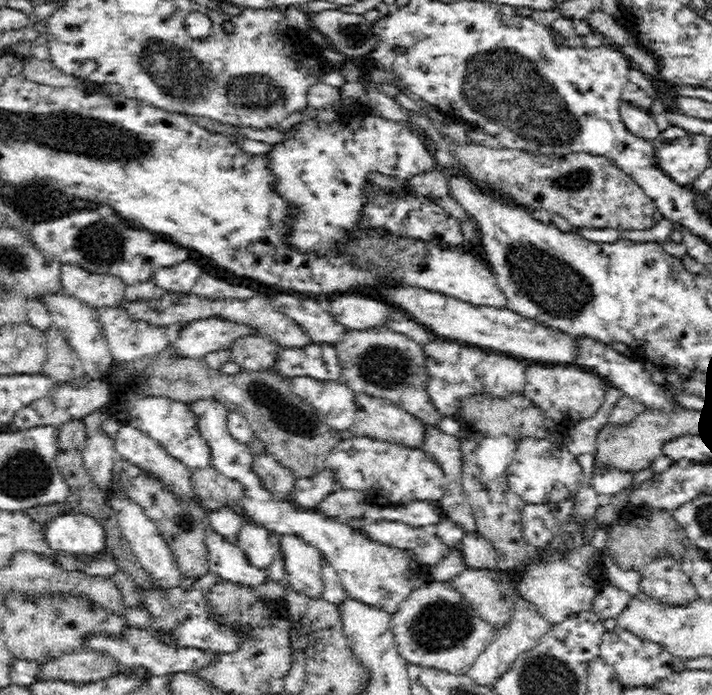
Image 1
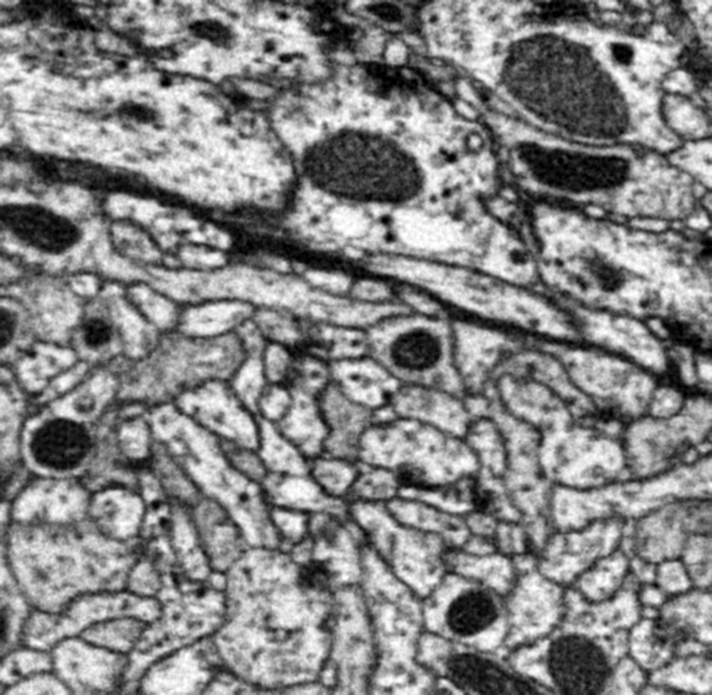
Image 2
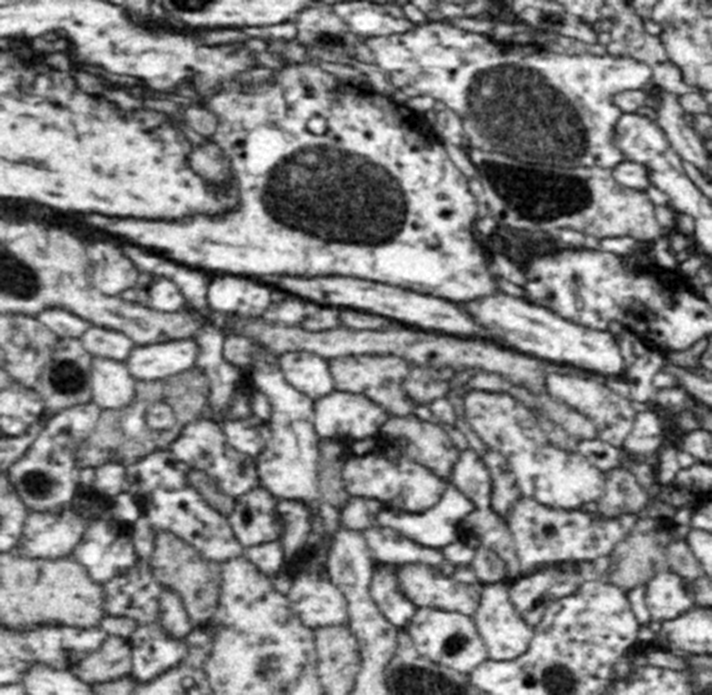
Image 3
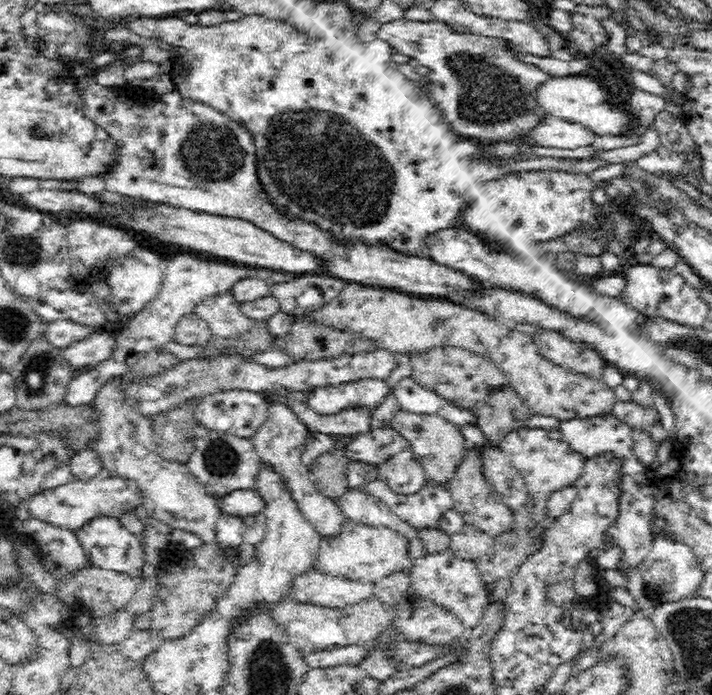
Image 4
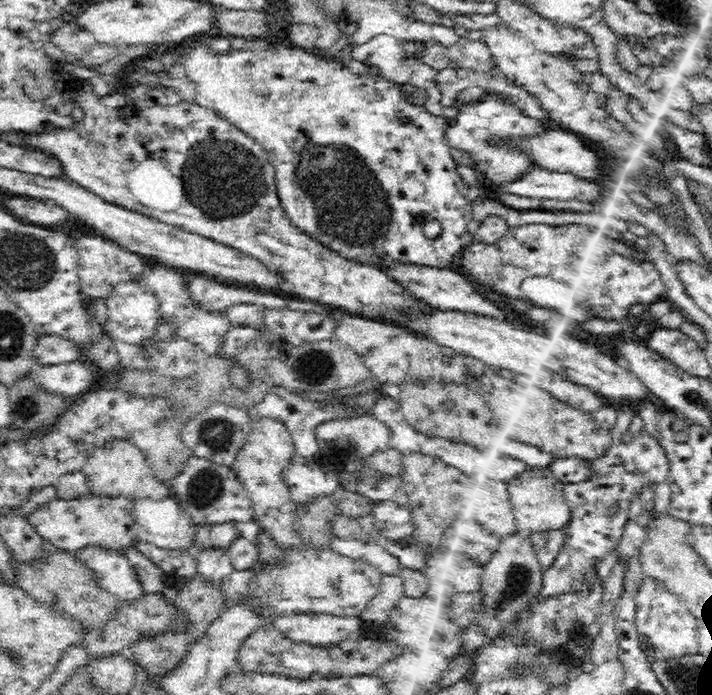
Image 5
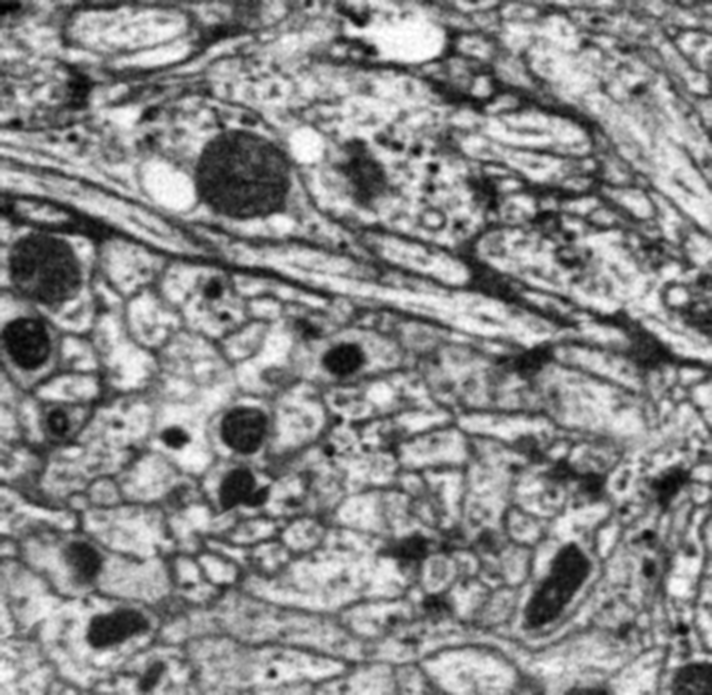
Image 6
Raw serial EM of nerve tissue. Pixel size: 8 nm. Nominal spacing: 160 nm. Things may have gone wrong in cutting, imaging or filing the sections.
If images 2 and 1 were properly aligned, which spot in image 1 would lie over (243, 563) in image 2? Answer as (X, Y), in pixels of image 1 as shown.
(215, 587)

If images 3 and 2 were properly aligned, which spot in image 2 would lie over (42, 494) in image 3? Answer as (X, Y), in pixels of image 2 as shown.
(68, 452)

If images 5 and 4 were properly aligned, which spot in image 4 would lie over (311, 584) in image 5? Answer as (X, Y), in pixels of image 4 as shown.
(332, 550)

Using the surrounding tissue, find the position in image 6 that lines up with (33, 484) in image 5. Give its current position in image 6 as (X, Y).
(64, 490)

